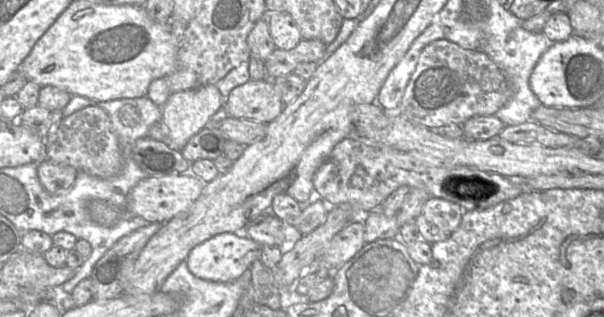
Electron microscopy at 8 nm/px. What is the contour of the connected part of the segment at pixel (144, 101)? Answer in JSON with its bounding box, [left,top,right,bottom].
[62,96,162,161]

